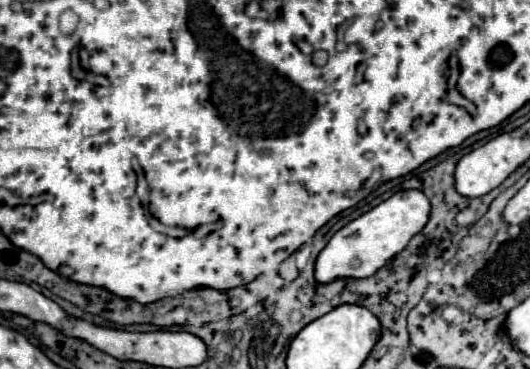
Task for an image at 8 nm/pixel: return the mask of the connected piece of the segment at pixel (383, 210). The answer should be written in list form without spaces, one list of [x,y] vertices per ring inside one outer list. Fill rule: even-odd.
[[[402,190],[396,192],[386,202],[378,204],[370,212],[352,220],[344,228],[340,228],[326,248],[318,254],[316,260],[316,280],[326,284],[336,278],[368,278],[378,272],[392,256],[402,252],[406,244],[422,232],[430,218],[430,202],[420,190]]]

